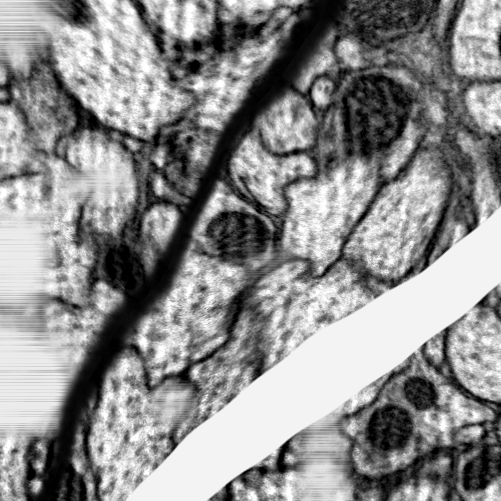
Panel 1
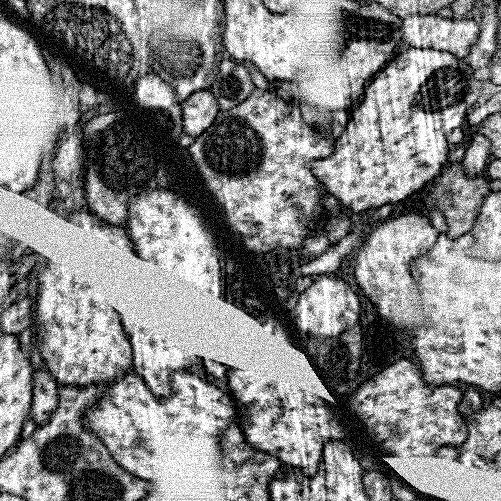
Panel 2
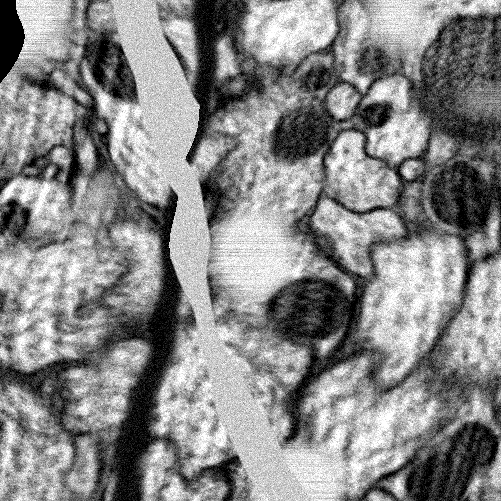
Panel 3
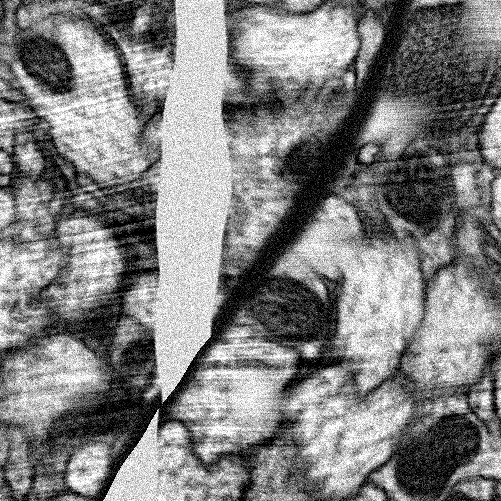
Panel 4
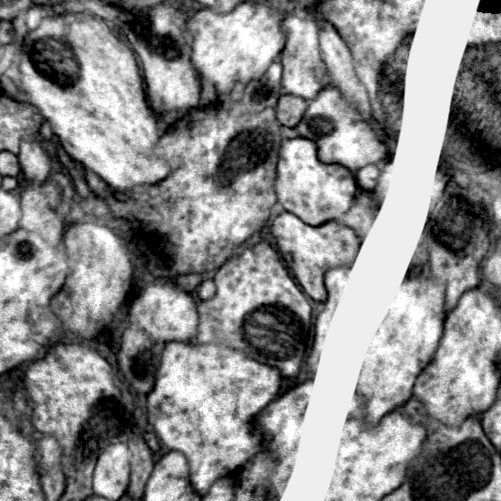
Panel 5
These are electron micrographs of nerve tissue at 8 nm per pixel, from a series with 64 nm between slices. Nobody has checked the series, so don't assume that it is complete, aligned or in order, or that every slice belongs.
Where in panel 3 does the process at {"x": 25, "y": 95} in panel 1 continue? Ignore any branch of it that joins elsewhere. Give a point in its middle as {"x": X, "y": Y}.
{"x": 89, "y": 193}

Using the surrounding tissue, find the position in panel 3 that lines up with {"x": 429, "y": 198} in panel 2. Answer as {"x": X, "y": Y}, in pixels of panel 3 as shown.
{"x": 119, "y": 195}

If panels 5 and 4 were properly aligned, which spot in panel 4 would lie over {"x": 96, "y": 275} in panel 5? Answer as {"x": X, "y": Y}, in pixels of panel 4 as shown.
{"x": 89, "y": 267}

